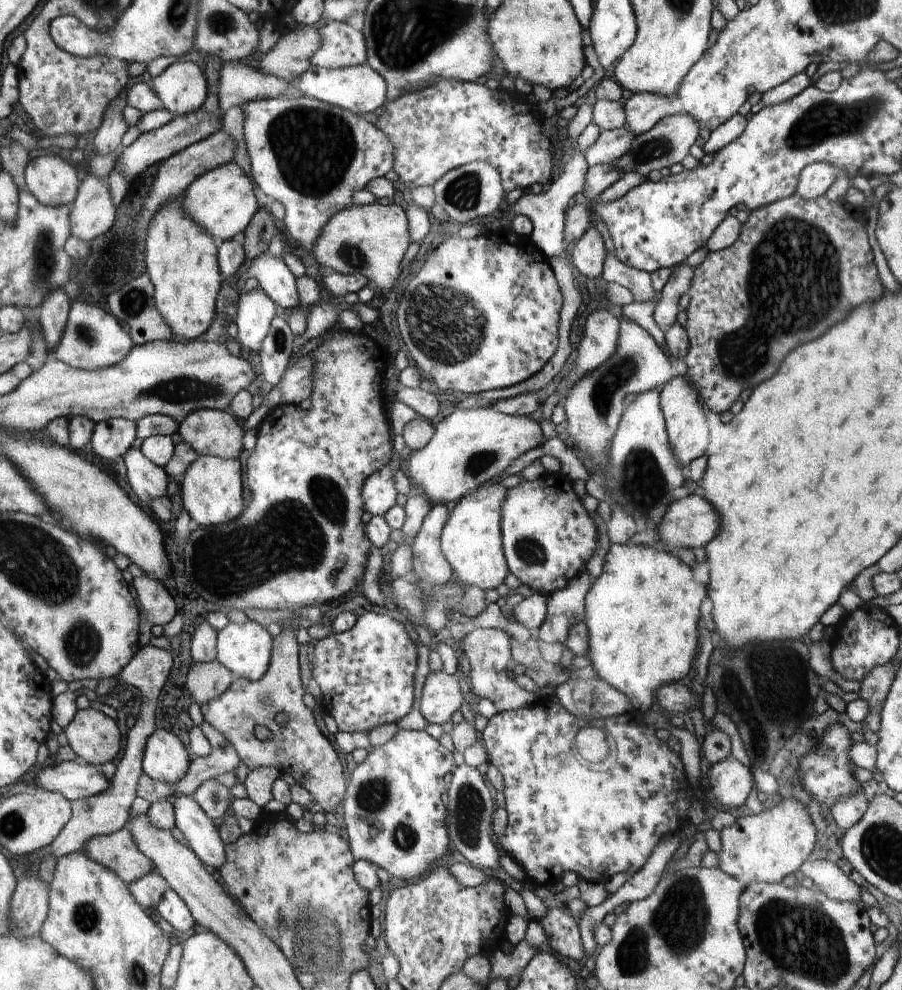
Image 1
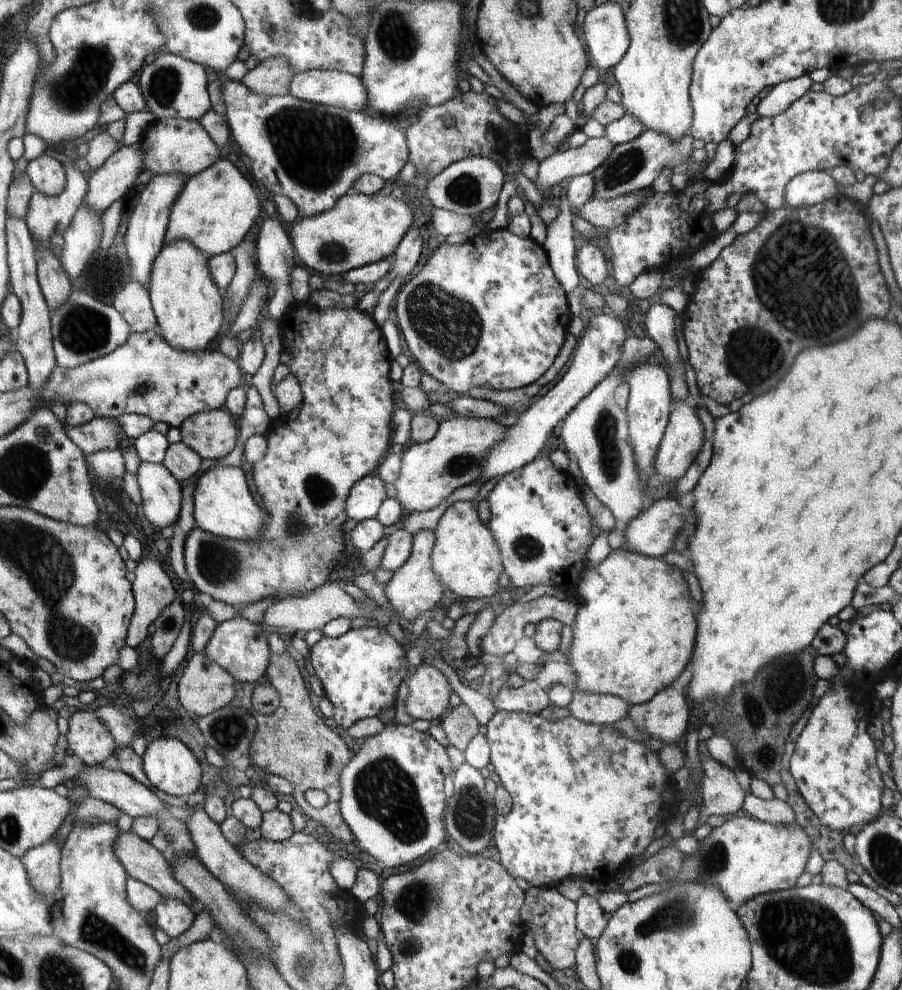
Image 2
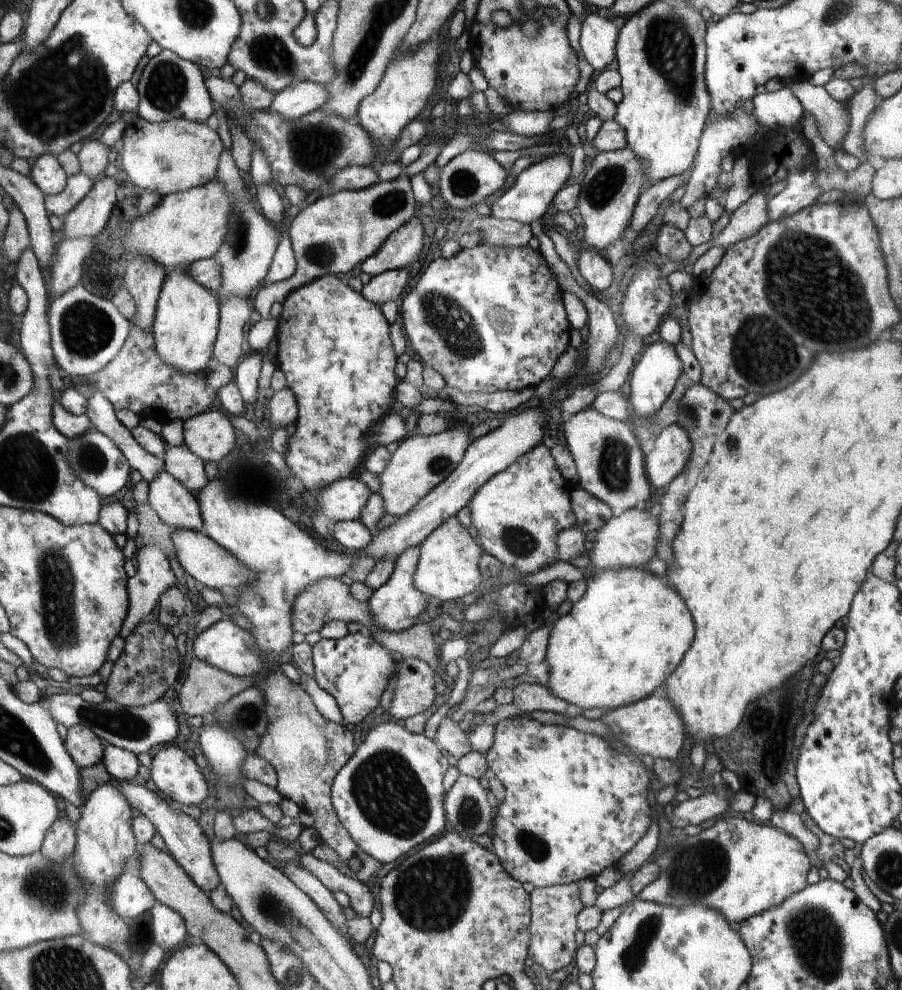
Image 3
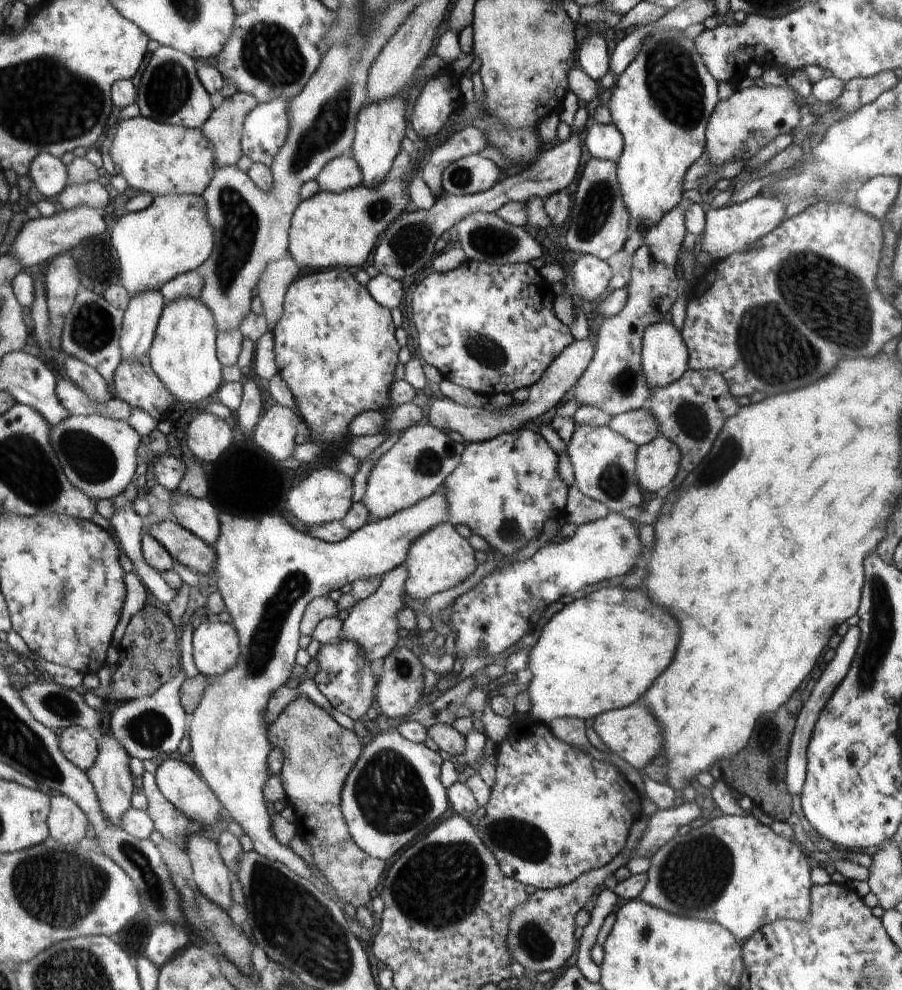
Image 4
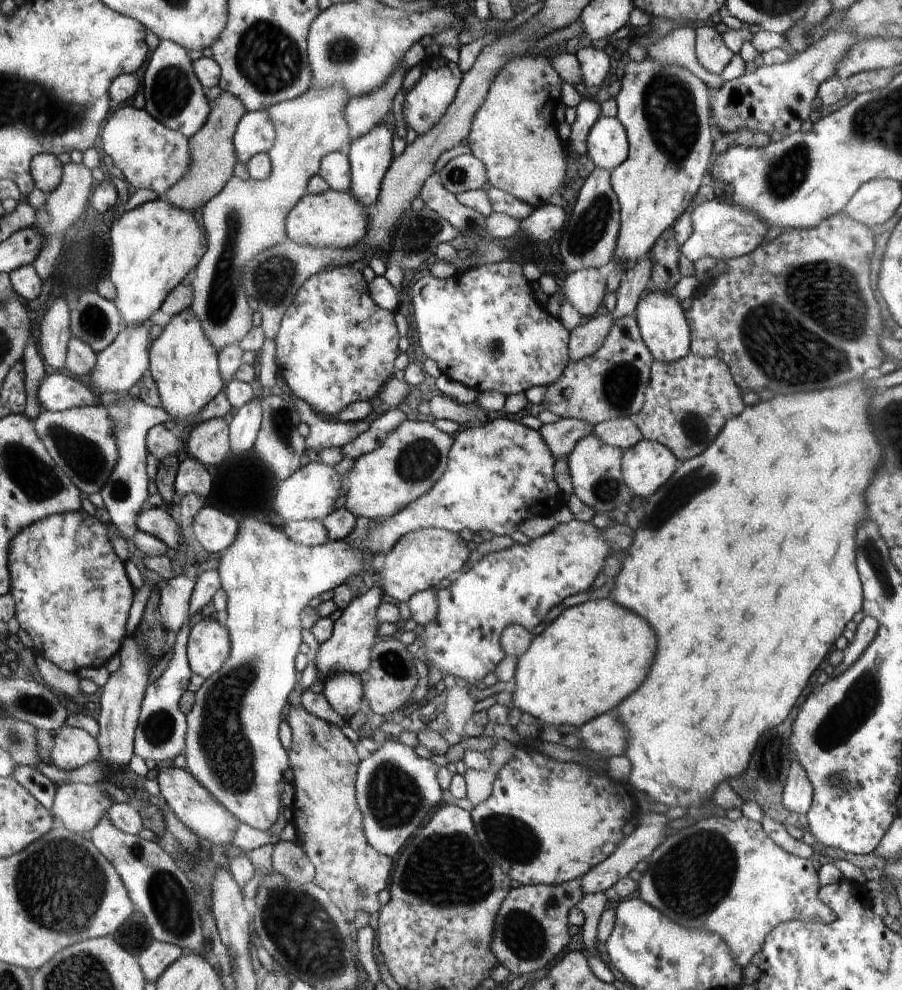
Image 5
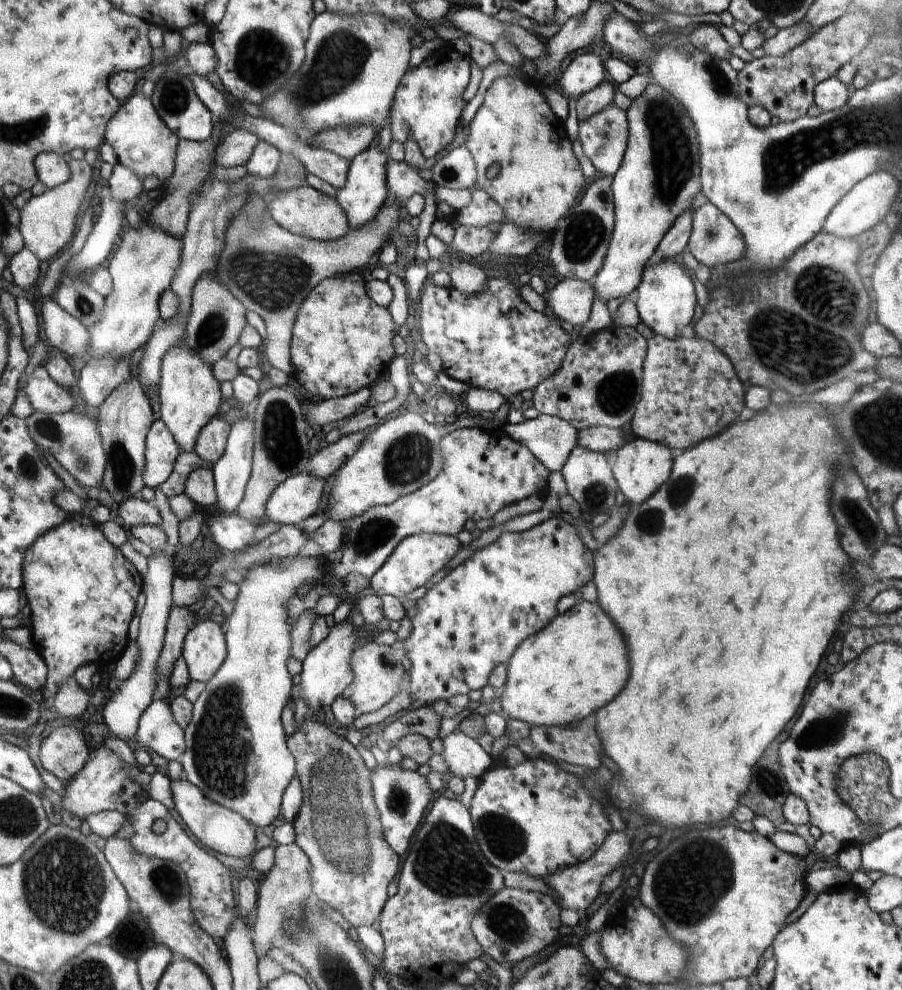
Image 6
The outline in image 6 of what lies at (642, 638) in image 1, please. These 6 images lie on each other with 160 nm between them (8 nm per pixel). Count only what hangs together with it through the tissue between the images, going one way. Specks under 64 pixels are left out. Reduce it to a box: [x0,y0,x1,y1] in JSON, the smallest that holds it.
[502,602,630,726]

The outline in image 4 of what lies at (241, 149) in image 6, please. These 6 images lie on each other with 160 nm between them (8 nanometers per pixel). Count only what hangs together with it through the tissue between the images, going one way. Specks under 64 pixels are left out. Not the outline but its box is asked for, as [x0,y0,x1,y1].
[241,97,291,166]

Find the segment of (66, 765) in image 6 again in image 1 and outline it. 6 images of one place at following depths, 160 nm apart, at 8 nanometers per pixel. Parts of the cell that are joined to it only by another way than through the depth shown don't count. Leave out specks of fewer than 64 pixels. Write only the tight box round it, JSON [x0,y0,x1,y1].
[62,707,122,765]

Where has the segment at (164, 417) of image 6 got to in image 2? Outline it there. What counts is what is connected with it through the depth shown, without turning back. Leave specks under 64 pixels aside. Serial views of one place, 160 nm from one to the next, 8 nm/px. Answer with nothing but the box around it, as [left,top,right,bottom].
[148,240,222,352]

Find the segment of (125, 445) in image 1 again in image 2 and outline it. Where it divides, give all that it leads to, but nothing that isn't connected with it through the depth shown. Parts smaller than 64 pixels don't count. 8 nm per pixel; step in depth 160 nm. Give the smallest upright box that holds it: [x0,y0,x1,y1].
[64,417,125,454]

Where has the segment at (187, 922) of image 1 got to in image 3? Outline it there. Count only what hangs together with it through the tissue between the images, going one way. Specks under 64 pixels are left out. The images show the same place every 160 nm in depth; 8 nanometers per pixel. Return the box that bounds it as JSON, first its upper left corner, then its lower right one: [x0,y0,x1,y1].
[151,903,188,951]

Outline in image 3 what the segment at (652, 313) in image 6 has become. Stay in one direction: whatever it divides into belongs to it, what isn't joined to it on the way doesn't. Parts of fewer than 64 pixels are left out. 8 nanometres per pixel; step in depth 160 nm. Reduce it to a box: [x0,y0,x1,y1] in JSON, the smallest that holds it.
[629,340,682,421]

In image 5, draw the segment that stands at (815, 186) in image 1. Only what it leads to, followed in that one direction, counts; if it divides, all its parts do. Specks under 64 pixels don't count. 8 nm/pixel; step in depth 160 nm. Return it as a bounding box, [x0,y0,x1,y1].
[679,201,768,262]

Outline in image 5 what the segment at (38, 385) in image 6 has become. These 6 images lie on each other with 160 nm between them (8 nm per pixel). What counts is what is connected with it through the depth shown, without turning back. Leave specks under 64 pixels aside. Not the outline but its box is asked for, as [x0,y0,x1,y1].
[38,374,100,411]

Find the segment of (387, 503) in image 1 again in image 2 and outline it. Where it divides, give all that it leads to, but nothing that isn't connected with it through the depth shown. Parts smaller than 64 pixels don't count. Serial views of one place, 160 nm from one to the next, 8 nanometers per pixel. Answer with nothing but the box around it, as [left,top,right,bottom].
[346,475,387,522]

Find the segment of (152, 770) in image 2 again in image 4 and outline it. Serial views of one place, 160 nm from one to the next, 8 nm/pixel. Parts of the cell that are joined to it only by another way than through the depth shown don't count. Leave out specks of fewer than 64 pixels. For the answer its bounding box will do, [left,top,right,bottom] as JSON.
[155,758,221,826]

